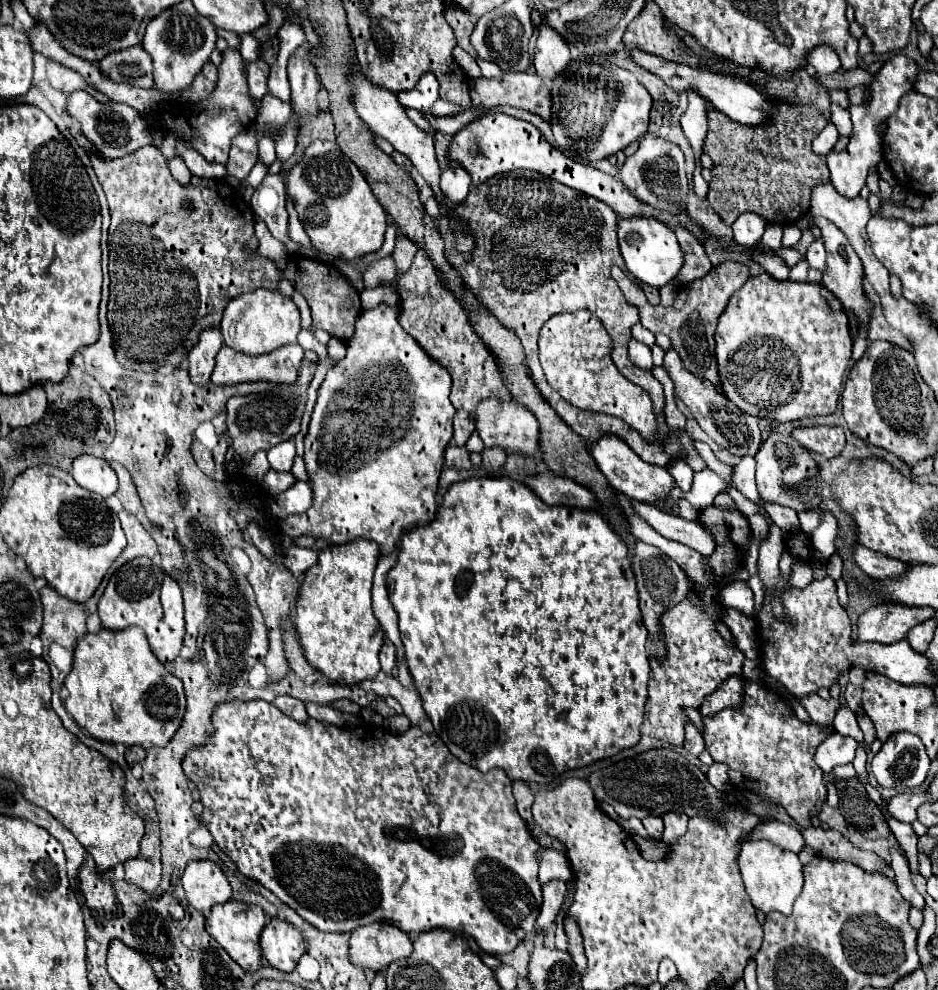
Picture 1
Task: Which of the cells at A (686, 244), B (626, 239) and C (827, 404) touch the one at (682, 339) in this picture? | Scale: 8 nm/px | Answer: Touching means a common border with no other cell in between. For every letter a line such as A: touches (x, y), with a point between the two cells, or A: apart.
A: touches (696, 279)
B: touches (631, 276)
C: touches (715, 331)

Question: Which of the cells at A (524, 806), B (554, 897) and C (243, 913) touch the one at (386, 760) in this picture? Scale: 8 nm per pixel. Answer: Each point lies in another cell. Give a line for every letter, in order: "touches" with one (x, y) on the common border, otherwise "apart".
A: touches (515, 804)
B: touches (540, 907)
C: apart

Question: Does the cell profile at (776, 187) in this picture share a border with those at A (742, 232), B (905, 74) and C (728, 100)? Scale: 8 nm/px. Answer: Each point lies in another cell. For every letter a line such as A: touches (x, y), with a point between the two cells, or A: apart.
A: touches (754, 213)
B: touches (827, 167)
C: touches (744, 123)

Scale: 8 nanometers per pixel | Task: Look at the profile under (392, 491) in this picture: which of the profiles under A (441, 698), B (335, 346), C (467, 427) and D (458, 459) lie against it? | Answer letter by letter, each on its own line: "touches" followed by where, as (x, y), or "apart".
A: touches (415, 527)
B: touches (344, 354)
C: touches (453, 427)
D: touches (444, 454)

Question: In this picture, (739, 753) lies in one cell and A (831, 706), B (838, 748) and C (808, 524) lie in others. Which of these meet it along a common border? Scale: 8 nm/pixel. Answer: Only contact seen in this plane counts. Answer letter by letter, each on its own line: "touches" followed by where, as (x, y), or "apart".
A: touches (820, 724)
B: touches (814, 754)
C: apart

